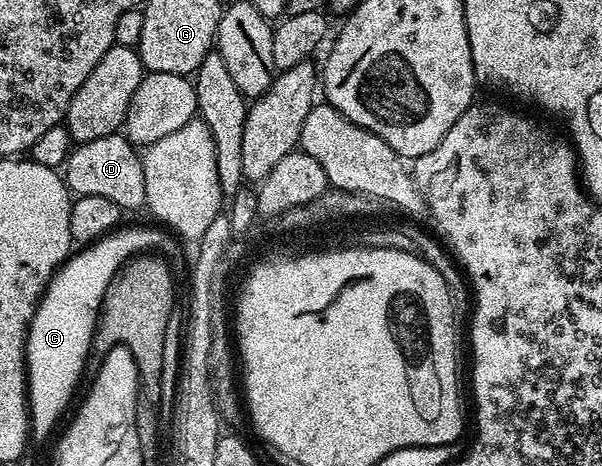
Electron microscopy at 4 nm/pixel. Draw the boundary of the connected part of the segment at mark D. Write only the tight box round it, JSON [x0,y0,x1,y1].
[64,132,146,211]

